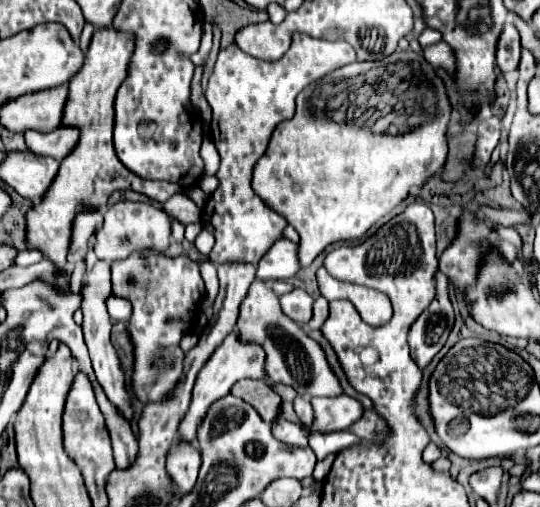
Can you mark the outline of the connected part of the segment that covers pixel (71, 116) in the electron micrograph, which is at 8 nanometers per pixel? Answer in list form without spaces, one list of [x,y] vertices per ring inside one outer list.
[[[95,29],[91,45],[89,45],[89,49],[85,53],[83,67],[69,81],[69,97],[67,97],[67,103],[65,103],[65,109],[63,109],[63,123],[61,125],[63,127],[79,129],[79,141],[73,147],[73,151],[61,161],[61,167],[59,167],[51,187],[45,191],[41,203],[33,205],[27,211],[27,215],[25,215],[25,219],[27,219],[27,247],[41,251],[43,257],[49,259],[55,265],[55,269],[59,269],[59,273],[51,279],[51,283],[57,285],[57,287],[69,283],[67,251],[71,247],[73,221],[75,221],[75,217],[77,217],[77,213],[81,209],[101,209],[107,203],[109,195],[113,191],[121,191],[121,189],[139,191],[139,193],[151,197],[155,201],[161,201],[161,203],[165,203],[173,193],[183,189],[183,187],[179,187],[175,183],[167,183],[167,181],[147,181],[147,179],[141,179],[139,175],[135,175],[127,167],[123,167],[123,163],[115,155],[115,147],[113,147],[113,99],[115,99],[115,93],[119,89],[119,83],[123,83],[123,79],[127,77],[127,59],[131,57],[131,51],[133,51],[131,35],[117,33],[113,29]]]

